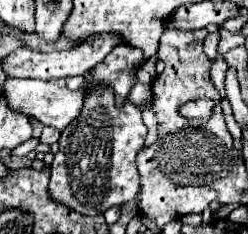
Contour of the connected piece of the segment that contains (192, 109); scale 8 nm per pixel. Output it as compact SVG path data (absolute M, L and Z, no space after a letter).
M199 97L195 101L189 101L189 103L181 105L179 115L189 117L189 119L209 119L211 113L213 113L213 107L215 107L215 101Z

